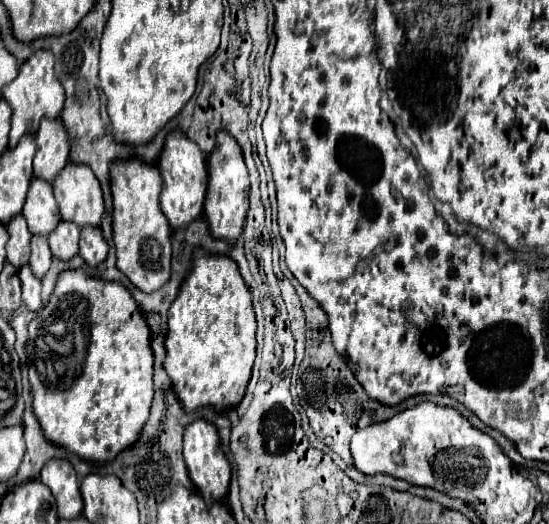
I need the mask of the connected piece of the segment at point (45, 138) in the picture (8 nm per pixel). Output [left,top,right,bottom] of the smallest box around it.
[34,118,70,182]

